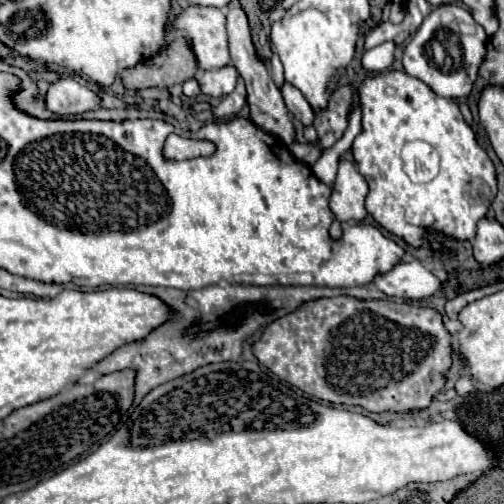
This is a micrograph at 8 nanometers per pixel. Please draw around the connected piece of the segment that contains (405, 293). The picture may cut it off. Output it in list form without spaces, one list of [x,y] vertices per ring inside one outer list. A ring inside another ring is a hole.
[[[401,260],[389,272],[375,274],[373,284],[393,298],[429,298],[441,288],[441,280],[435,278],[421,262]]]

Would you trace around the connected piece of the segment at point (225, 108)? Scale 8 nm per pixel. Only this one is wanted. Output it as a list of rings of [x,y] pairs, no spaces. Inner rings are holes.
[[[239,78],[237,88],[235,88],[231,94],[223,96],[221,102],[219,102],[219,106],[213,108],[213,118],[215,118],[215,120],[231,120],[231,118],[239,116],[239,112],[241,112],[243,106],[245,106],[245,102],[247,102],[245,84],[243,84],[243,80]]]

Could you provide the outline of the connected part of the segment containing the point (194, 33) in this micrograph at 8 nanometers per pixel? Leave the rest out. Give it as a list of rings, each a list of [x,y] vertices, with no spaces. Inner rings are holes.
[[[189,6],[177,16],[175,28],[187,30],[199,68],[203,70],[223,68],[231,62],[223,10]]]

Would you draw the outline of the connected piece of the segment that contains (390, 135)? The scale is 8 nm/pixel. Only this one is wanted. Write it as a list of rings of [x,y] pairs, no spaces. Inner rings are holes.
[[[395,70],[369,76],[359,90],[359,100],[363,104],[363,132],[355,138],[351,152],[357,170],[369,184],[365,206],[373,220],[413,248],[423,246],[427,232],[455,242],[475,238],[477,222],[485,218],[497,194],[497,176],[459,106],[437,96],[419,78]],[[413,140],[431,144],[441,158],[439,174],[427,184],[411,182],[403,168],[401,148]]]

